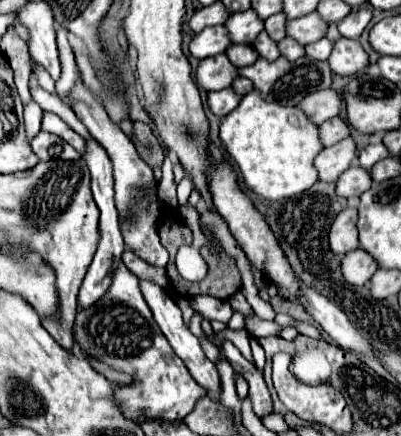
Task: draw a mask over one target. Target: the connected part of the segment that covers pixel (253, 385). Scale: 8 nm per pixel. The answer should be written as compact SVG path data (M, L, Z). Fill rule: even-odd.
M224 341L222 353L224 353L226 361L236 369L236 373L242 375L248 381L248 385L250 385L248 399L252 401L254 413L260 413L262 417L270 415L272 413L272 399L270 399L270 391L268 391L268 387L264 383L262 371L258 371L250 361L246 361L242 357L242 353L230 341Z

